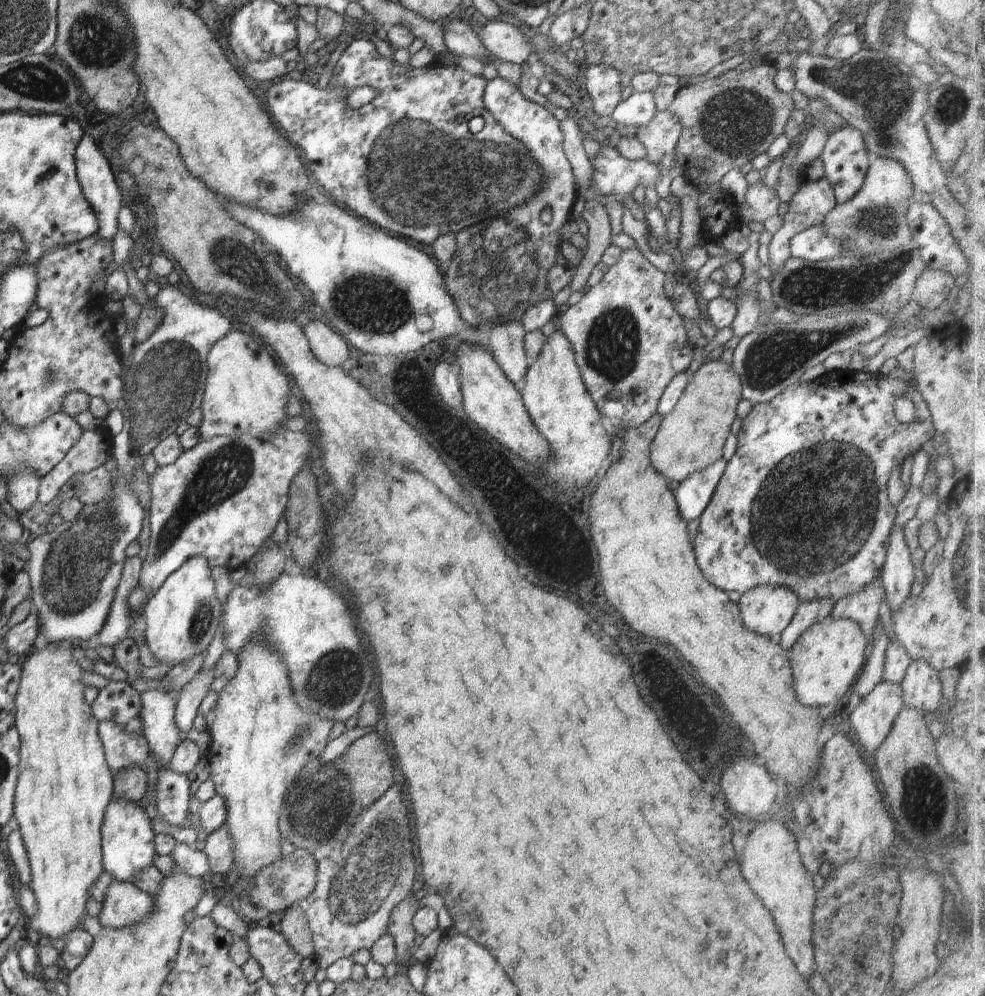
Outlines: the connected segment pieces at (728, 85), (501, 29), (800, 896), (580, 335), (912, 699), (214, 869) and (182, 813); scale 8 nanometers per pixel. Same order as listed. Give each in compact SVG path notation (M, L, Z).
M761 57L760 60L748 59L718 78L707 79L681 88L668 108L668 111L678 117L681 122L681 138L676 146L678 160L684 162L686 166L706 164L706 170L708 170L708 162L700 163L700 160L710 160L712 162L710 174L718 174L722 178L733 169L742 169L758 155L768 152L770 144L780 134L785 134L785 126L795 108L791 96L780 92L774 86L773 79L776 74L776 68Z
M500 19L488 20L475 35L499 62L522 65L531 54L525 36L513 25Z
M774 819L766 820L750 832L748 844L740 858L740 866L744 862L746 882L756 892L756 896L762 898L764 906L774 916L774 924L786 946L786 954L796 964L798 972L802 976L808 976L816 971L811 934L818 890L814 888L813 876L803 866L797 841L790 832L790 825L774 822Z
M637 246L622 250L620 260L609 269L601 282L590 287L582 300L570 306L559 321L562 323L561 332L572 346L582 381L596 409L610 418L615 426L620 424L628 429L644 424L657 414L664 390L674 376L681 371L686 372L690 367L695 348L690 344L685 320L666 296L664 272L651 264Z
M924 660L911 662L900 687L905 707L924 714L940 709L944 702L939 673Z
M220 826L216 832L208 834L206 846L202 849L210 866L210 875L222 874L230 877L233 868L234 846L228 834L228 826Z
M158 768L155 805L158 807L158 816L171 826L184 826L187 814L194 805L190 797L190 784L186 775Z

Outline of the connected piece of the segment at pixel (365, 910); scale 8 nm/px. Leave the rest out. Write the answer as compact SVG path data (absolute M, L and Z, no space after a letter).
M392 786L383 796L380 796L368 810L356 818L348 838L344 842L331 842L326 846L314 848L314 856L318 864L318 882L316 890L295 906L304 912L308 920L313 942L313 957L320 969L329 968L342 958L350 958L360 949L370 949L374 942L384 934L388 934L390 914L396 904L413 892L415 868L412 855L413 837L408 826L406 810L400 810L402 790L400 786Z

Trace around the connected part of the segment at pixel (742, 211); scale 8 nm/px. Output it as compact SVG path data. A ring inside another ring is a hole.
M760 180L756 184L748 186L744 203L734 209L738 210L738 216L740 216L740 220L744 220L744 224L746 222L764 223L766 220L778 216L780 203L775 190L766 188Z

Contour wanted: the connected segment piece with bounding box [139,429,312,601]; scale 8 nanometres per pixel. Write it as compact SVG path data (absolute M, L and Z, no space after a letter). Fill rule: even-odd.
M281 429L276 430L274 434L266 434L263 438L254 438L252 434L240 434L238 438L236 438L236 436L234 436L234 438L232 438L232 436L214 436L212 440L200 440L200 444L196 444L191 450L186 450L172 465L158 466L156 472L149 478L152 508L150 508L150 518L148 518L148 522L150 522L150 530L152 532L150 534L146 558L142 561L139 584L139 586L146 591L152 592L146 594L146 596L148 596L146 601L154 596L156 590L159 590L160 586L164 585L166 578L178 570L188 558L196 558L198 556L204 558L204 560L208 562L211 570L214 569L215 566L222 566L229 570L246 566L248 562L260 552L260 548L264 546L264 542L272 535L278 522L280 522L280 517L282 518L282 516L285 515L290 484L294 476L308 464L310 450L312 450L312 440L310 440L310 436L306 434L305 431L291 432Z

